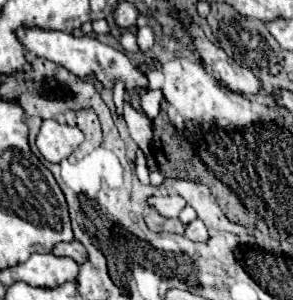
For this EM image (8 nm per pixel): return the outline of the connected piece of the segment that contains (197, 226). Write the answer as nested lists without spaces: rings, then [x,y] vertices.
[[[195,218],[195,220],[185,228],[183,236],[189,238],[189,240],[193,240],[193,242],[205,242],[205,240],[209,238],[207,228],[205,228],[205,224],[203,224],[199,218]]]

